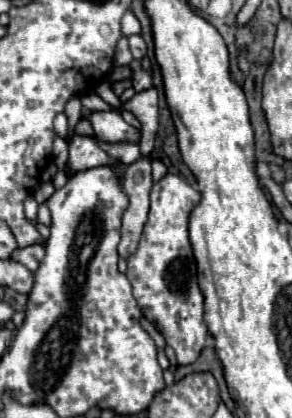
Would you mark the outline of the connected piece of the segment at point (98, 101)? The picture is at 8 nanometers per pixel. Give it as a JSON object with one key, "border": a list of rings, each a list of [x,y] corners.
{"border":[[[91,93],[81,97],[84,108],[89,110],[110,111],[115,110],[114,107],[103,101],[96,93]]]}

